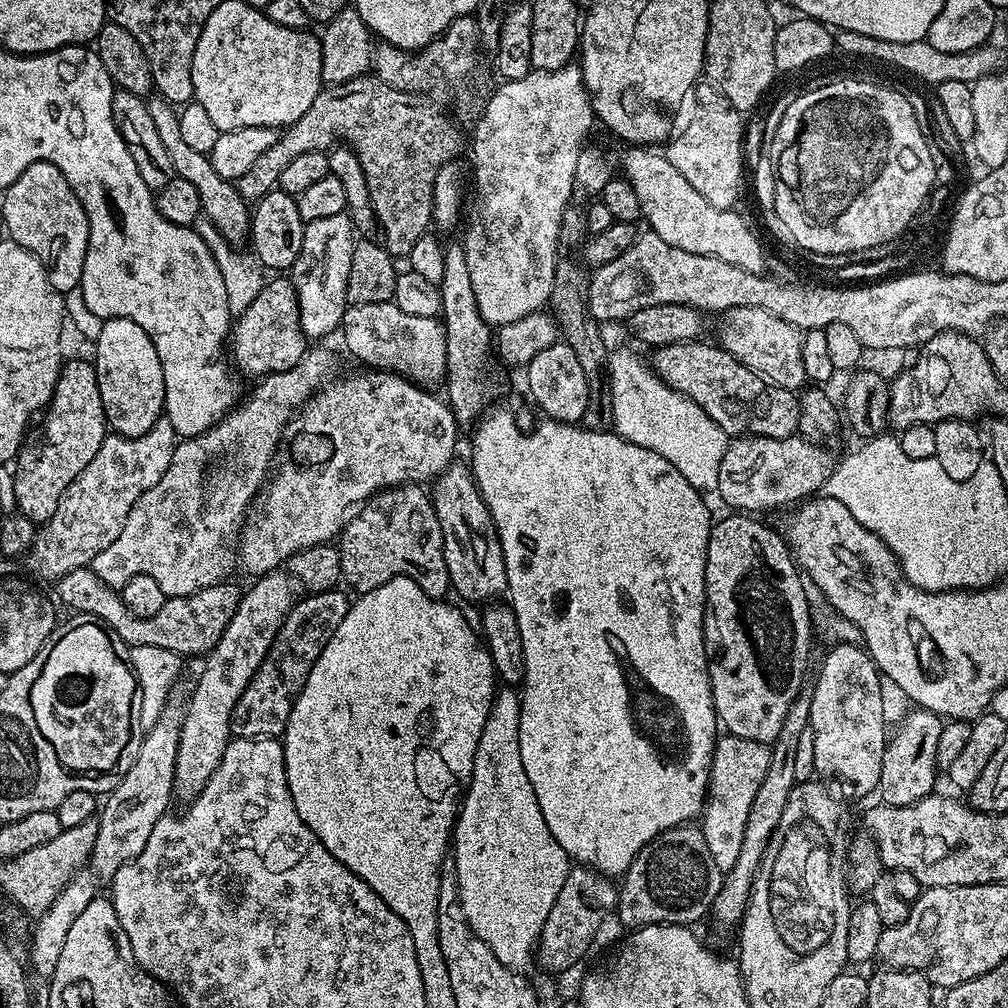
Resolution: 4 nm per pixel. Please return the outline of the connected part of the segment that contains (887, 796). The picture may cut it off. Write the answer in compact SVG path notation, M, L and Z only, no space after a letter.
M917 707L896 728L896 733L887 737L882 758L882 778L878 796L890 806L910 806L922 798L933 795L936 784L936 759L938 737L942 735L945 721L934 712Z

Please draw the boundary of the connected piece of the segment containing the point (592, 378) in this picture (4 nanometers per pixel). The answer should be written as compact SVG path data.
M567 254L557 256L550 309L552 308L553 314L556 315L557 322L564 324L563 339L570 346L570 350L578 354L578 362L582 362L582 371L586 373L588 401L582 421L583 427L608 430L612 428L614 418L612 390L606 379L610 347L608 348L603 334L600 333L601 325L592 319L588 311L588 291L592 285L589 269L577 257L576 260Z

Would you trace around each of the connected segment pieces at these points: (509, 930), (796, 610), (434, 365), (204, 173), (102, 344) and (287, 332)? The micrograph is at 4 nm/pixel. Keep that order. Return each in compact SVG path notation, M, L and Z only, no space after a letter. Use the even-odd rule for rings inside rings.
M504 691L493 699L492 714L486 718L482 738L478 738L476 770L472 773L460 806L450 852L456 861L460 901L462 910L468 915L468 925L476 931L478 938L486 942L486 946L492 948L501 964L531 965L534 942L540 939L540 926L546 922L548 908L554 906L556 892L562 890L566 857L562 846L558 846L549 836L546 822L540 819L538 798L532 796L530 778L526 778L522 770L522 750L516 748L517 693Z
M728 514L725 520L717 519L712 525L712 533L708 539L706 550L706 586L704 587L704 644L708 648L708 673L710 674L710 690L714 698L717 721L729 736L750 738L754 742L772 745L782 730L782 722L786 722L786 714L794 698L805 687L804 675L808 672L808 659L812 656L812 632L814 633L814 612L806 598L805 577L797 563L792 559L792 551L788 548L787 539L780 536L772 528L767 528L762 519L752 514Z
M391 300L386 302L370 302L369 304L353 304L344 312L344 320L338 329L339 335L344 335L344 348L356 360L368 364L374 370L393 370L395 373L409 379L417 386L432 386L435 380L443 381L448 371L448 350L446 330L437 317L417 318L398 310Z
M159 94L149 95L146 103L150 110L150 118L154 118L154 126L158 129L158 139L162 142L162 146L166 146L166 155L170 157L173 173L186 178L186 182L194 182L194 187L198 189L202 216L217 228L218 234L231 246L239 246L243 240L245 243L250 236L249 201L242 198L233 181L222 178L222 174L214 170L209 153L194 150L185 142L178 126L180 113L173 105L163 100Z
M114 318L104 321L102 334L94 341L96 356L94 363L98 374L98 394L102 394L102 410L107 427L118 436L141 436L164 416L164 395L166 382L162 378L162 362L158 362L158 350L154 350L154 342L150 342L150 334L138 326L138 322L130 322L130 318Z
M284 278L284 280L269 279L258 296L254 298L254 302L246 307L245 312L238 317L230 328L231 359L234 364L234 359L236 359L237 365L235 364L235 367L241 373L249 372L250 375L256 376L255 378L263 378L271 372L281 372L282 370L290 370L290 366L298 366L298 362L302 362L302 358L305 352L309 351L309 348L310 341L300 325L296 287L288 278Z

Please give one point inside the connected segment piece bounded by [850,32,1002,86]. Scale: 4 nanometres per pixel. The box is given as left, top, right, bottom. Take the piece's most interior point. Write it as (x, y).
(920, 59)

